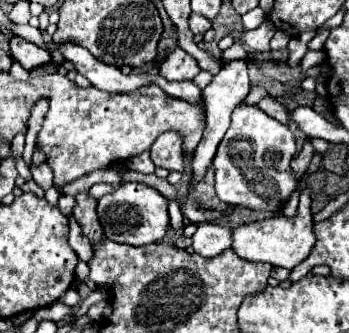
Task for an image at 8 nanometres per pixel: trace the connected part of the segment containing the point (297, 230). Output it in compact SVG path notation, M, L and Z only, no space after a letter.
M309 186L302 190L296 216L292 216L292 218L274 216L274 218L268 218L262 222L252 222L252 224L236 228L232 250L236 254L240 254L240 258L246 258L250 262L268 262L272 266L282 266L288 270L298 266L302 260L308 258L312 246L316 244L316 236L312 230L314 222L312 222L311 194Z

